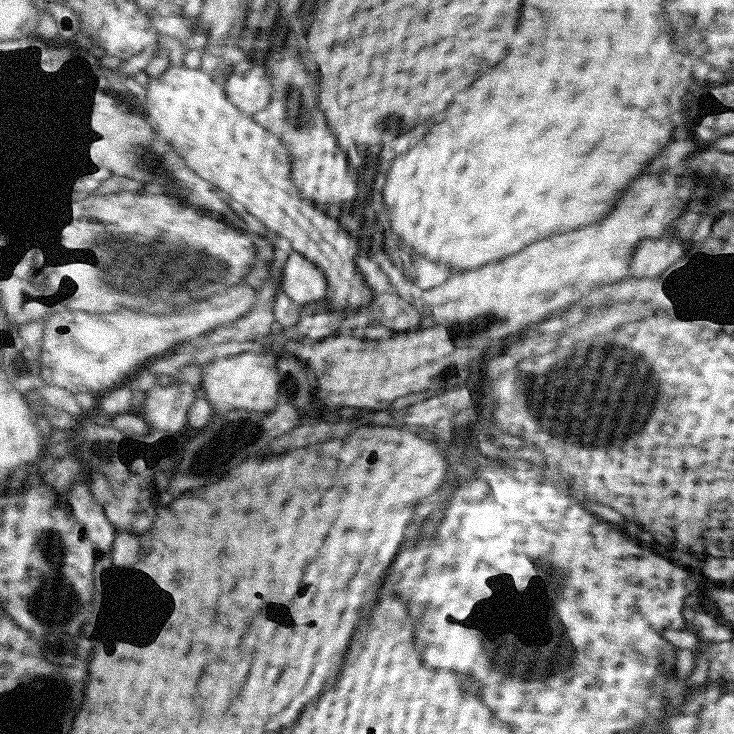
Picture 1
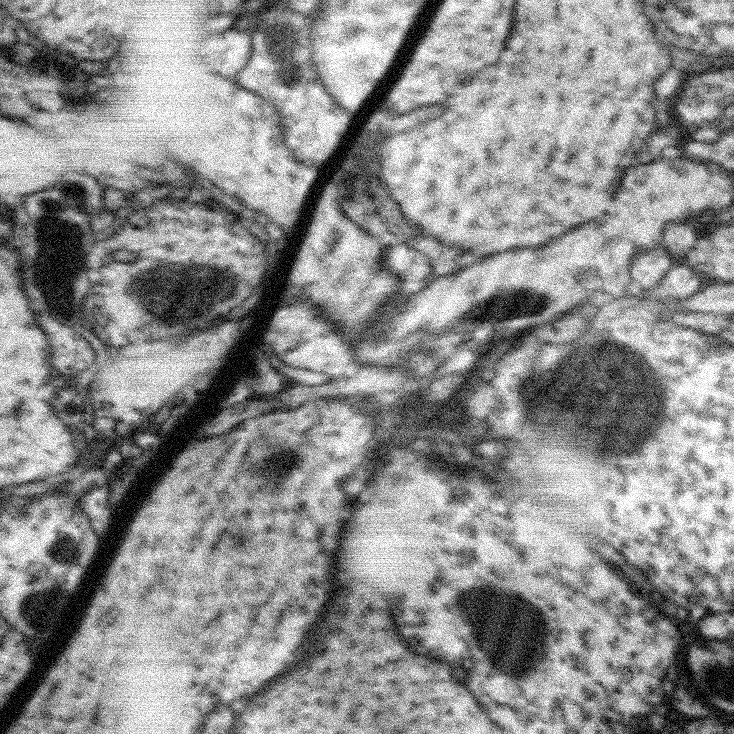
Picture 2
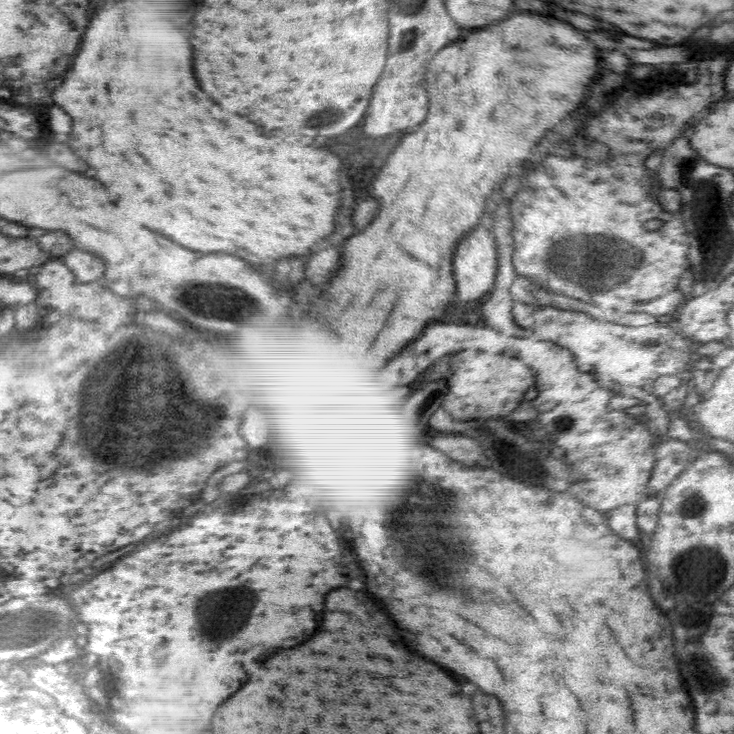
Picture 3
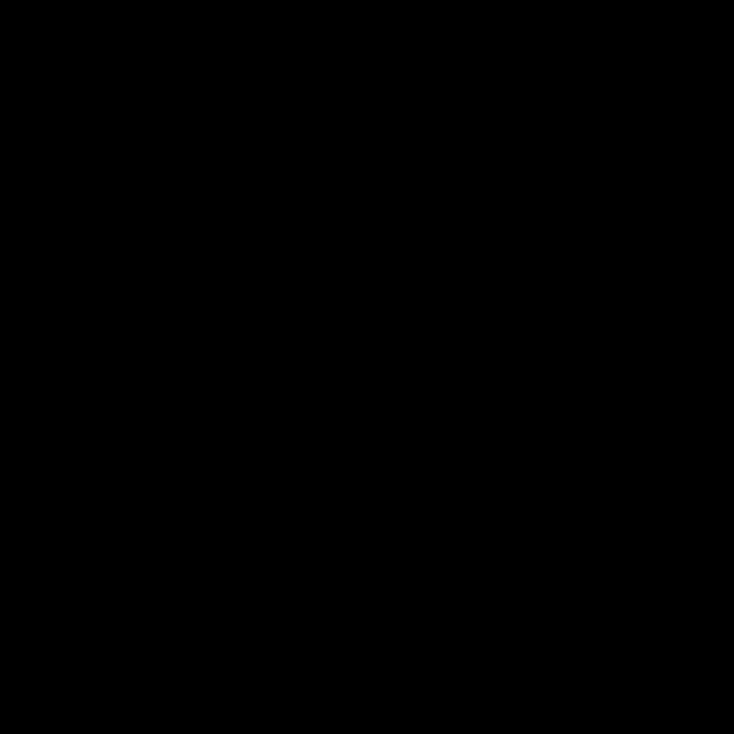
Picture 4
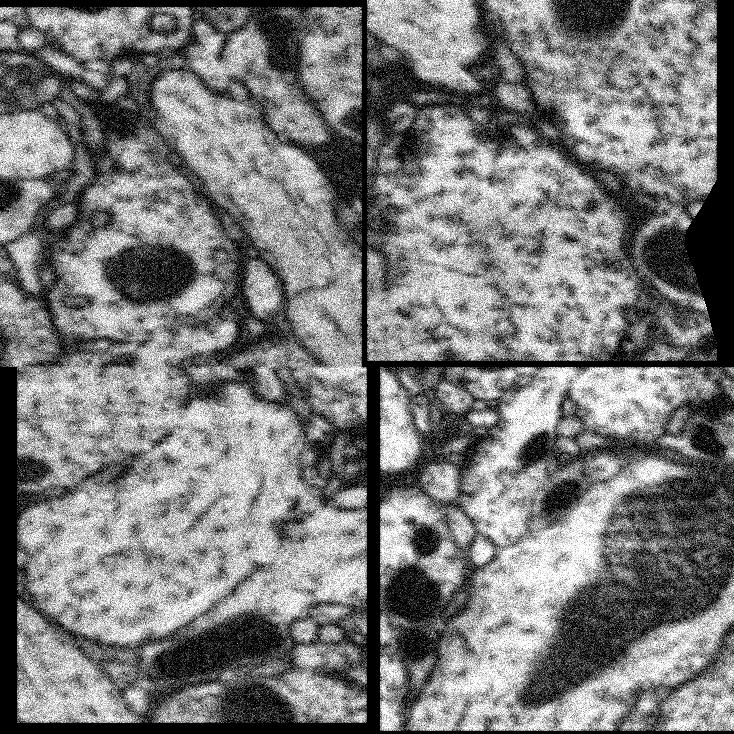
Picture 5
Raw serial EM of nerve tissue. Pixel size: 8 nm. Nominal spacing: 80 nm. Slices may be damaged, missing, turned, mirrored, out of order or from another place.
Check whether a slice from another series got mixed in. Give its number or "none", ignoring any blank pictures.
none

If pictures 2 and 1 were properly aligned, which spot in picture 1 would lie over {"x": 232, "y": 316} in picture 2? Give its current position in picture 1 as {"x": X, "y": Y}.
{"x": 221, "y": 297}

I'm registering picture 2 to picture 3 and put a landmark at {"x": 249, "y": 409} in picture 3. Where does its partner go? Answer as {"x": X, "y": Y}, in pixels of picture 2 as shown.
{"x": 494, "y": 385}

